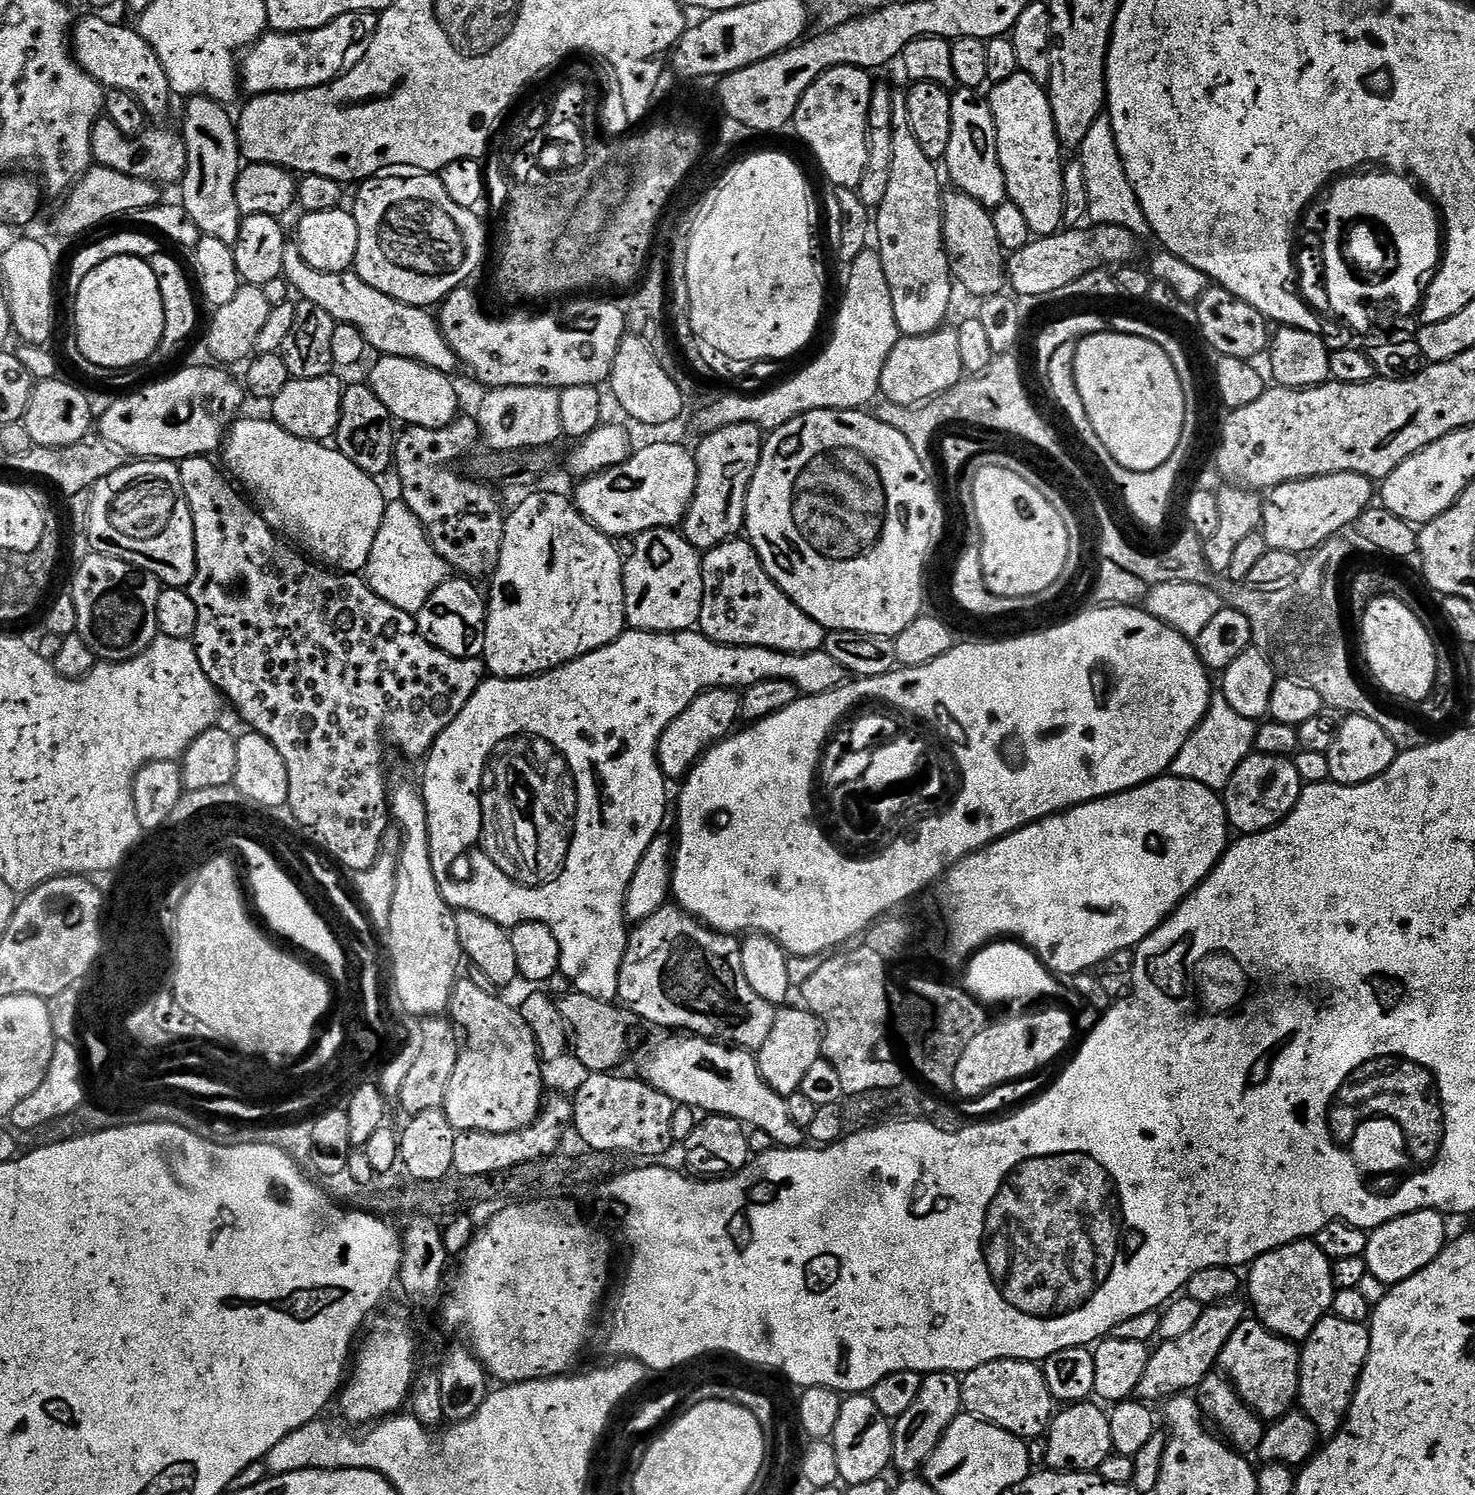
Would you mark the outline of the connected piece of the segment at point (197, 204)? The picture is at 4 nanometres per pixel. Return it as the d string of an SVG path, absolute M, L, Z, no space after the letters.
M194 96L187 101L184 108L184 129L182 135L188 161L186 162L186 174L182 181L184 197L182 203L184 209L194 218L194 226L198 226L201 234L210 238L218 238L218 242L226 242L236 245L238 242L238 230L240 229L241 215L236 201L236 179L242 167L240 154L240 139L236 136L237 121L234 119L225 105L219 104L205 96Z

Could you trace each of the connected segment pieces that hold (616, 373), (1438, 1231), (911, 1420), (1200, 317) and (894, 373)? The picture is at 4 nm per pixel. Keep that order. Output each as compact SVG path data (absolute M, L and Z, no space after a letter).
M625 335L623 342L618 346L610 377L611 384L612 396L620 403L621 410L630 419L637 420L648 428L660 428L663 424L675 425L685 415L685 392L678 390L672 373L664 369L662 362L658 362L650 342L640 336Z
M1423 1208L1410 1214L1402 1214L1382 1226L1371 1229L1363 1255L1368 1274L1391 1286L1398 1282L1406 1282L1406 1278L1430 1266L1430 1262L1438 1258L1450 1236L1448 1224L1444 1220L1447 1220L1445 1213L1435 1212L1433 1208Z
M929 1372L924 1376L922 1386L918 1390L918 1398L906 1414L902 1414L892 1430L892 1462L891 1467L897 1468L900 1474L916 1474L924 1467L924 1463L934 1454L942 1434L954 1422L956 1416L961 1415L962 1402L961 1377L954 1372Z
M1210 286L1206 294L1194 305L1196 324L1204 335L1204 340L1216 351L1217 357L1229 356L1239 360L1255 361L1255 356L1263 357L1270 347L1270 322L1250 302L1230 294L1230 290Z
M945 326L925 336L905 336L896 343L886 366L882 366L880 396L902 406L919 406L950 390L965 376L956 328Z

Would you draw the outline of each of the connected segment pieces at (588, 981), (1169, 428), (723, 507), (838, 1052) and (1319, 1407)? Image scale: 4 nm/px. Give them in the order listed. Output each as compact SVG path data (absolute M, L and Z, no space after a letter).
M625 630L613 644L607 644L598 650L594 650L590 654L586 654L582 658L571 660L568 664L563 664L561 668L551 668L548 672L541 672L538 676L527 676L521 680L497 680L495 678L485 678L481 680L478 690L474 690L470 702L466 702L466 706L462 706L462 714L458 714L458 718L454 718L454 722L450 722L450 726L446 726L446 730L442 730L442 734L438 734L434 746L428 751L427 757L423 761L423 764L425 764L422 795L424 797L424 805L428 811L430 862L434 866L434 878L438 882L438 890L442 894L442 898L456 912L482 914L482 918L490 918L490 922L498 922L498 926L509 930L516 928L519 924L523 924L526 920L533 920L539 924L550 926L550 934L554 934L554 938L558 938L558 950L560 951L559 975L561 977L565 976L565 978L572 983L571 987L575 989L575 991L586 994L590 998L598 998L599 1000L607 1000L609 1002L615 1001L618 997L618 974L622 966L622 958L626 954L628 934L630 931L624 915L624 899L628 893L630 878L634 878L634 870L638 870L638 862L642 862L642 854L646 854L646 846L650 846L650 842L654 842L654 838L661 835L663 828L660 827L663 826L664 819L666 819L667 816L669 819L670 816L670 796L668 800L668 787L670 787L670 784L664 775L664 771L660 769L660 763L656 757L658 738L662 738L662 730L666 730L666 726L670 726L670 722L674 722L674 718L678 718L678 714L682 714L682 710L686 710L686 706L690 706L690 702L694 702L694 698L698 698L703 692L710 691L711 688L735 688L737 690L743 690L750 686L758 686L758 682L781 680L782 682L790 682L805 696L817 696L818 694L826 694L830 690L834 690L839 684L845 683L845 681L849 679L849 676L850 673L845 670L840 663L834 662L834 658L830 658L830 654L826 654L822 650L818 652L807 652L806 654L790 654L789 652L779 652L778 650L759 648L758 646L719 644L710 638L706 638L704 633L699 630L689 630L686 632L642 632L639 630Z
M1099 332L1085 336L1075 345L1076 385L1086 406L1086 418L1094 426L1094 434L1102 438L1102 446L1110 450L1114 462L1131 472L1153 472L1172 458L1182 438L1182 426L1186 418L1186 398L1182 394L1182 382L1178 382L1178 370L1174 362L1154 342L1121 332Z
M735 424L703 437L695 445L694 455L698 466L698 482L694 498L684 515L682 534L686 542L703 554L727 540L737 539L745 531L744 515L750 482L758 470L764 449L765 433L756 424Z
M857 946L849 952L842 951L846 950L824 959L822 966L806 979L798 992L804 995L803 1007L820 1019L824 1029L823 1059L834 1066L838 1079L842 1081L844 1096L853 1096L889 1087L899 1078L900 1072L895 1064L891 1064L883 1037L884 982L889 975L884 973L876 950Z
M1331 1314L1321 1318L1318 1326L1314 1326L1314 1330L1308 1335L1308 1339L1303 1341L1302 1347L1299 1349L1300 1391L1298 1393L1298 1408L1299 1411L1305 1412L1311 1418L1321 1437L1331 1438L1335 1436L1336 1431L1347 1418L1348 1408L1352 1405L1352 1395L1356 1393L1356 1383L1360 1380L1360 1372L1364 1369L1369 1350L1368 1324L1342 1322L1342 1318Z

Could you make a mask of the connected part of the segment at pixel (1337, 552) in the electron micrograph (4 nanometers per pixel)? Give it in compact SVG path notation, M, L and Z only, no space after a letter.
M1352 534L1332 536L1327 542L1321 544L1303 561L1300 573L1296 575L1291 584L1285 584L1275 590L1251 586L1230 586L1230 594L1222 594L1222 600L1227 607L1246 614L1246 618L1252 623L1253 645L1270 661L1277 673L1299 680L1300 683L1318 690L1318 694L1322 694L1324 703L1329 709L1337 708L1340 714L1365 716L1371 718L1373 722L1378 722L1378 726L1382 726L1382 730L1386 730L1386 734L1390 734L1397 750L1409 752L1429 743L1430 736L1427 736L1418 725L1411 724L1410 721L1403 720L1400 716L1391 716L1386 709L1379 708L1364 693L1363 686L1356 681L1356 676L1352 673L1352 660L1348 657L1348 636L1344 633L1344 620L1340 617L1342 592L1336 589L1336 575L1339 574L1340 567L1351 558L1356 544L1358 545L1357 537L1348 535Z

